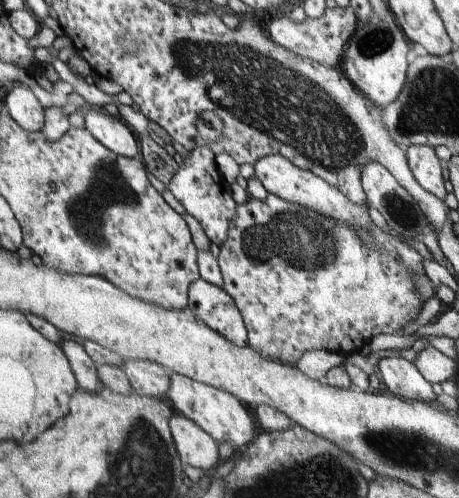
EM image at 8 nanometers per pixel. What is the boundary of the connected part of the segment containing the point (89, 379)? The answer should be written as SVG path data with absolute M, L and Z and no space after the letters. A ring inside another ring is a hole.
M65 340L61 347L78 381L79 388L86 392L100 390L103 384L98 378L95 362L86 354L84 347L74 340Z

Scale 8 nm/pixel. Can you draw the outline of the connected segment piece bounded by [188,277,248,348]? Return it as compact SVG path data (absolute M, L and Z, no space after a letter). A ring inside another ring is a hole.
M202 277L191 286L188 308L204 324L219 331L224 338L242 348L247 345L247 330L232 297L223 289Z

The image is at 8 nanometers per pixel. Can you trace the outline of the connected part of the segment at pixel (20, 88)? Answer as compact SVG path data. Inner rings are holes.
M24 83L15 84L6 97L5 104L12 118L30 132L43 129L45 123L45 108L33 93L31 87Z

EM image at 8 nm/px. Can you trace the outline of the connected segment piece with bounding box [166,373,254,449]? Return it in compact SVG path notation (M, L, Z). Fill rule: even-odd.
M171 373L166 396L180 414L196 422L216 442L228 442L235 449L246 446L246 442L254 438L254 420L250 418L248 410L236 400L236 396L232 396L226 390L220 390L202 381L198 382L184 374Z

